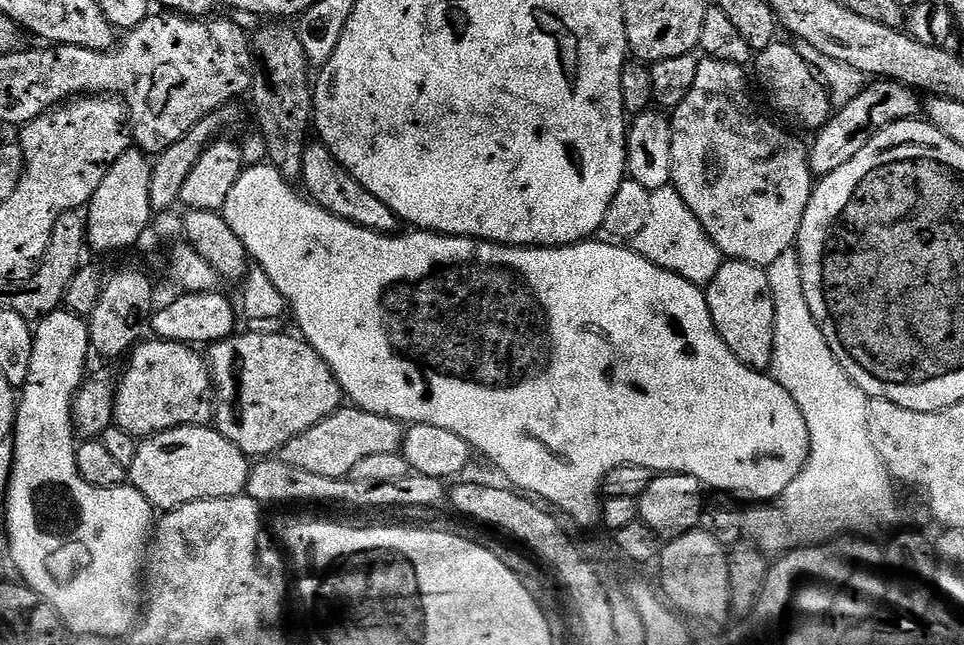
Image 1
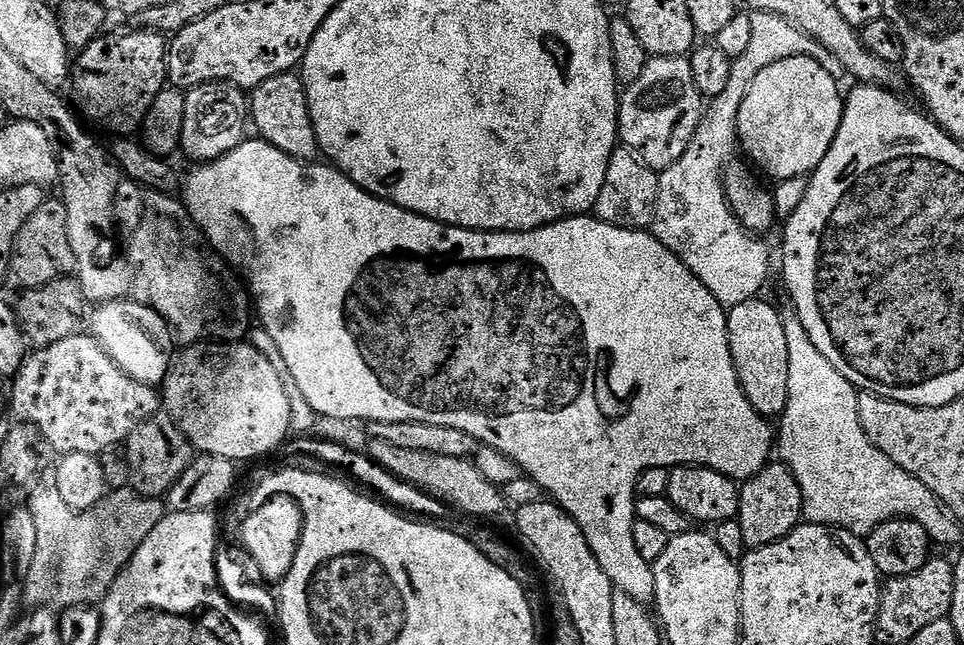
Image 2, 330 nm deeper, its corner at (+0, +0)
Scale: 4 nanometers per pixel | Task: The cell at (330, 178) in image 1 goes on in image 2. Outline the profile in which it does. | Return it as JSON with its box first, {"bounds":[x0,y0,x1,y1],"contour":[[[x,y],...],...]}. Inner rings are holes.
{"bounds":[250,72,321,162],"contour":[[[284,72],[281,76],[270,78],[251,89],[250,116],[254,121],[255,131],[257,128],[260,131],[257,133],[263,139],[294,159],[312,162],[321,155],[320,142],[316,137],[308,105],[308,92],[304,89],[303,79],[299,75]]]}

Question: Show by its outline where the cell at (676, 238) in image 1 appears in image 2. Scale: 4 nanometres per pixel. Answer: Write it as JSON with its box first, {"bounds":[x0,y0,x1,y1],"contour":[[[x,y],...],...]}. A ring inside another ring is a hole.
{"bounds":[652,11,847,310],"contour":[[[753,11],[750,20],[750,36],[746,38],[744,49],[734,59],[731,66],[730,79],[725,90],[713,97],[705,107],[701,116],[698,130],[687,147],[686,154],[666,169],[661,171],[659,182],[659,202],[656,207],[655,222],[652,227],[652,235],[662,242],[667,249],[695,274],[700,282],[714,294],[720,305],[726,310],[734,308],[742,303],[759,297],[770,270],[770,254],[764,243],[758,241],[755,235],[745,231],[739,220],[732,213],[728,204],[728,197],[724,190],[724,170],[728,163],[733,161],[734,152],[738,150],[739,136],[737,134],[738,111],[745,101],[750,85],[754,78],[774,62],[780,62],[783,58],[809,56],[819,62],[827,73],[837,80],[843,81],[847,72],[842,62],[830,54],[828,50],[811,36],[792,24],[791,21],[780,16],[770,15],[766,12]]]}

